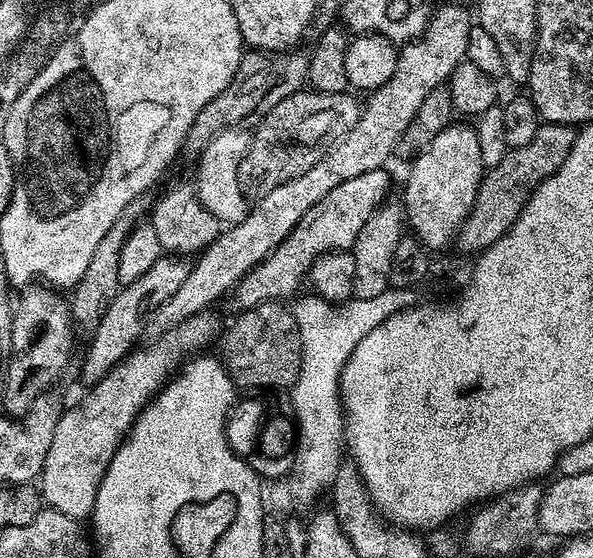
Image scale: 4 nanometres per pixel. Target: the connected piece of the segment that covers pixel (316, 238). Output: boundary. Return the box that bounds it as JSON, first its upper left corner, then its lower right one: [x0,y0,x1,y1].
[232,168,390,310]

